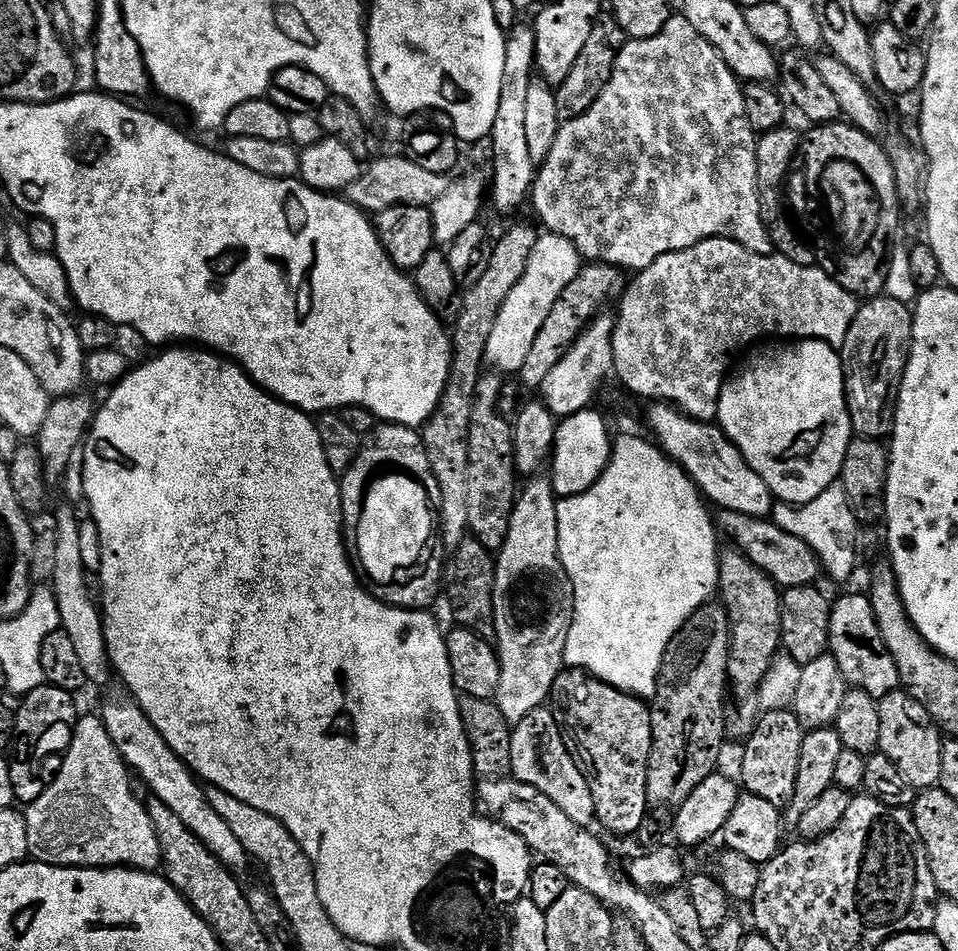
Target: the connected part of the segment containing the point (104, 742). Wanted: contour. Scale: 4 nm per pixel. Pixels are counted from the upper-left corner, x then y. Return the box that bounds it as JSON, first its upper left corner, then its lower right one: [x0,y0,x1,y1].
[26,719,160,870]

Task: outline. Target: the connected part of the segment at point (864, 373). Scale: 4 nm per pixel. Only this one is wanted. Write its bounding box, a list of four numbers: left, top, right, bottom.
[838,295,913,441]

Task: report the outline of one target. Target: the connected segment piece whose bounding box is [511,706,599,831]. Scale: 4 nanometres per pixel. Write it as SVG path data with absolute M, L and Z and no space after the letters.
M549 707L531 711L522 718L522 722L513 725L511 768L511 775L515 779L541 790L572 822L577 822L589 831L599 829L589 783L586 782L583 769L575 755L569 751L562 726Z

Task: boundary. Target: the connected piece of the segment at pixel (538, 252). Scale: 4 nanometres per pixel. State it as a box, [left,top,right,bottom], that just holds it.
[485,235,581,373]

